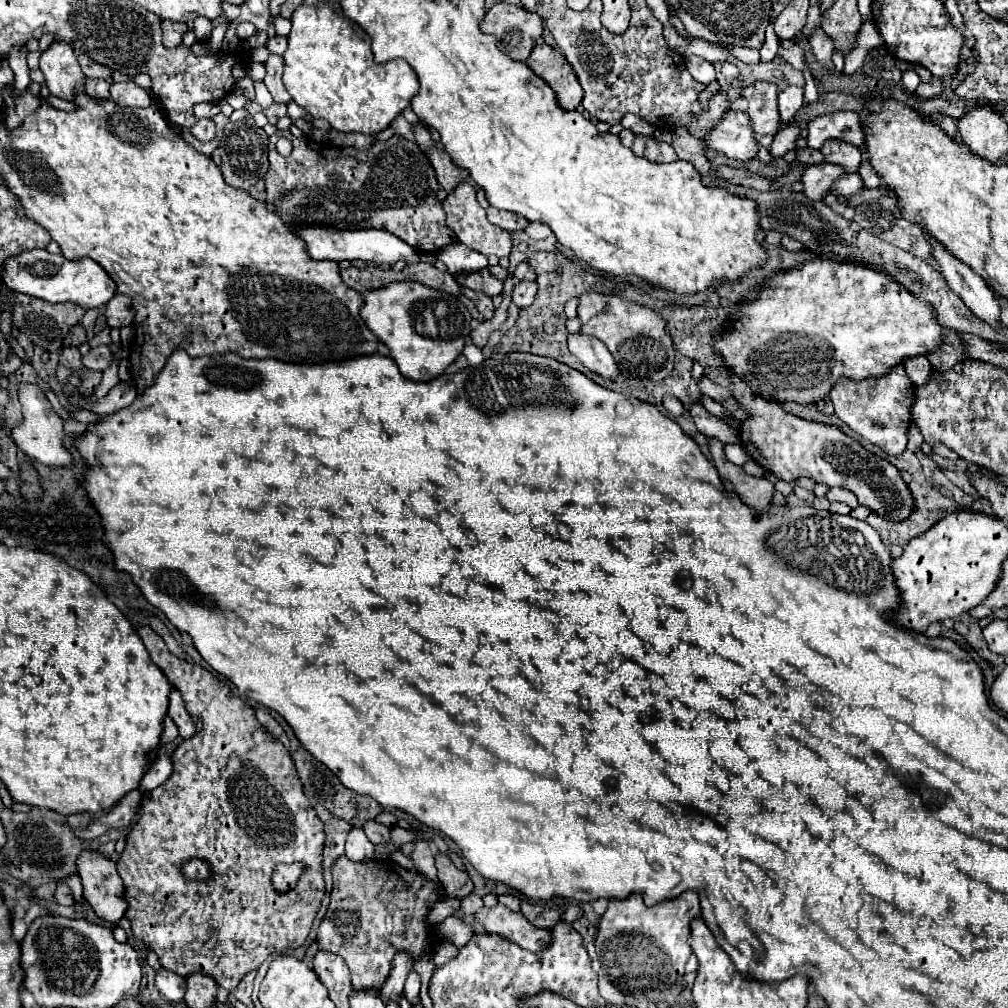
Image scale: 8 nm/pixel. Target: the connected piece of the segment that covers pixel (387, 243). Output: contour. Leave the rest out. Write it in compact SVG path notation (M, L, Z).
M302 227L302 231L294 231L296 235L300 235L306 241L306 247L312 255L312 259L332 259L332 261L354 261L354 259L362 259L362 261L372 261L378 265L392 265L396 261L404 261L406 265L414 265L420 261L420 255L402 239L386 233L386 231L378 231L378 229L370 229L370 231L334 231L330 227Z

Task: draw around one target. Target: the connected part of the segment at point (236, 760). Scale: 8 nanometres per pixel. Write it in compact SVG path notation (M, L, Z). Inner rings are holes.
M140 625L136 631L138 631L140 639L144 641L146 651L150 653L150 659L162 669L162 673L168 677L172 687L176 687L182 693L182 699L186 703L188 713L202 721L202 731L194 739L188 739L188 741L184 741L184 743L180 743L176 747L176 751L172 754L172 775L160 787L156 787L148 795L146 793L142 795L142 803L140 803L138 815L136 815L136 819L132 821L132 825L128 829L124 853L116 861L118 875L122 877L122 883L126 887L126 903L128 903L126 919L132 925L134 937L142 939L158 955L160 965L164 969L174 971L174 973L178 973L182 977L190 975L190 973L210 975L210 977L214 977L218 981L220 987L224 987L228 991L234 991L238 987L238 983L242 981L244 973L248 973L252 969L258 969L260 963L272 951L284 951L284 949L290 949L290 947L300 947L306 941L306 937L308 937L308 933L312 929L312 923L316 919L316 913L320 909L320 901L324 897L324 879L320 879L322 877L322 871L320 871L320 861L322 859L320 857L322 857L322 847L324 847L324 827L322 827L322 821L318 819L318 815L314 813L312 805L308 803L308 799L306 799L306 795L302 791L302 785L298 783L298 775L294 771L294 761L290 759L290 753L286 751L286 747L274 735L264 731L264 727L254 717L254 709L244 699L236 697L230 691L228 685L220 683L210 671L202 669L198 663L190 663L190 661L184 661L184 659L172 655L168 651L166 643L162 641L162 637L156 631L152 631L152 627ZM190 857L202 857L202 859L212 863L214 877L206 885L192 885L192 881L186 881L182 877L182 873L178 871L178 861L186 861ZM294 861L304 861L308 865L308 871L304 871L304 875L300 875L300 879L298 879L294 889L290 889L286 893L278 893L272 887L272 871L280 863L294 863Z

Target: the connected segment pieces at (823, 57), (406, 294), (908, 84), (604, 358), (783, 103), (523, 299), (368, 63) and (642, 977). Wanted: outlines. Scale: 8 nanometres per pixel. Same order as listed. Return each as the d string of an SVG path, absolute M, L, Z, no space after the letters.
M818 27L810 35L810 47L816 57L816 61L830 73L834 73L834 63L832 63L832 53L834 53L834 43L830 43L830 37Z
M390 283L364 295L360 317L368 329L390 349L400 373L414 381L430 381L444 373L464 349L464 337L470 333L468 309L450 293L430 289L422 283Z
M908 69L908 71L904 71L904 77L902 77L902 83L904 83L904 87L910 91L910 93L914 93L916 91L916 87L920 85L920 75L916 73L916 71L912 71L912 69Z
M582 333L568 335L568 349L586 365L590 371L602 375L602 377L616 377L618 367L614 363L614 357L606 347L600 343L600 339L586 337Z
M786 87L784 91L780 91L778 109L780 109L780 119L784 123L788 123L802 107L802 93L804 93L802 87Z
M520 281L514 285L514 295L512 295L512 301L518 305L518 307L528 307L534 297L536 297L536 291L538 291L538 285L534 281Z
M318 3L314 7L300 5L292 13L292 31L288 35L288 49L284 53L284 83L292 99L308 109L312 117L326 119L332 129L342 133L374 135L386 129L412 101L418 91L418 77L404 59L376 63L370 51L370 37L344 17L336 3Z
M684 891L674 899L646 907L642 895L630 899L608 901L606 913L600 917L596 935L596 953L608 981L630 997L650 997L668 989L684 975L684 965L692 955L688 945L690 921L700 913L696 891Z

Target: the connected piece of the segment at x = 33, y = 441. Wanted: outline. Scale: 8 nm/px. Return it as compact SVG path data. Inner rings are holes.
M20 385L18 387L24 419L16 427L10 429L10 437L18 445L18 449L28 455L30 459L38 459L44 465L54 467L70 467L72 465L72 453L64 447L64 421L62 417L52 409L50 401L46 399L44 391L38 385Z

